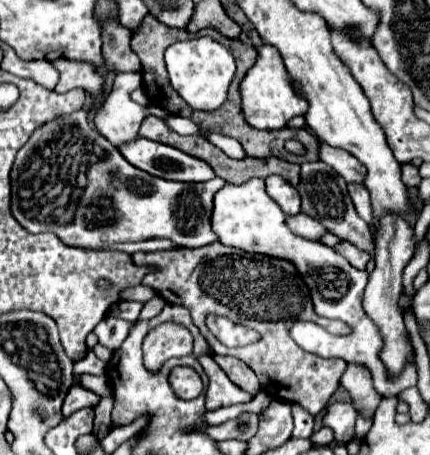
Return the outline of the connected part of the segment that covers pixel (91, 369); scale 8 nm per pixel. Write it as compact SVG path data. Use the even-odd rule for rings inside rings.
M90 349L84 359L80 359L80 361L74 363L74 383L78 383L78 375L82 375L82 373L102 375L104 369L106 369L106 365L104 365L104 363L94 355L94 351Z

